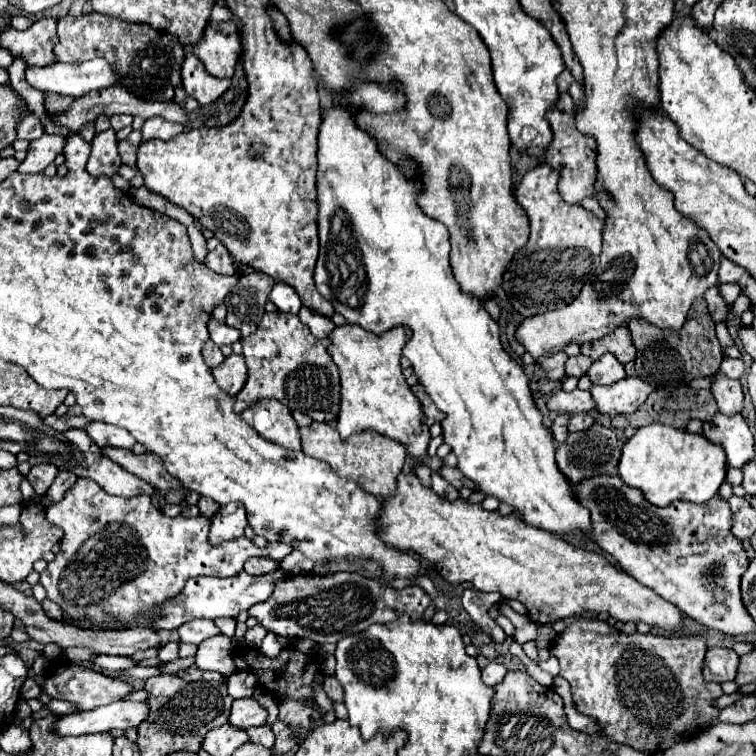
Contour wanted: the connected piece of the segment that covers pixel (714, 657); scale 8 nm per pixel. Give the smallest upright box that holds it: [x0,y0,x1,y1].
[703,648,739,684]

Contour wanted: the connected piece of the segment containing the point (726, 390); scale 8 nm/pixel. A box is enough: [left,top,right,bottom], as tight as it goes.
[711,372,743,416]

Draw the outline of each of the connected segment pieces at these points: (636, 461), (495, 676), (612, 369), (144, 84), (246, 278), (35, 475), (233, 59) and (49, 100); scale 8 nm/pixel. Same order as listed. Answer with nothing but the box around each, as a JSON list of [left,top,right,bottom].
[[619,424,727,506],[483,662,507,686],[587,354,625,384],[53,12,185,102],[225,272,275,338],[27,464,57,496],[191,20,241,78],[45,94,73,110]]

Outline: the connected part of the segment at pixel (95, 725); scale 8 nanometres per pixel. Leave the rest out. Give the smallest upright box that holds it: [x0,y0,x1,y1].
[53,702,147,736]

